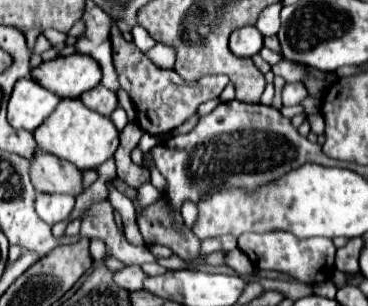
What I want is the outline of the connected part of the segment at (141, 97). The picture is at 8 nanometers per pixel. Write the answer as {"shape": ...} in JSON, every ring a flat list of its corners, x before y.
{"shape":[[117,25,111,29,111,43,113,43,113,61,119,73,121,87,129,93,137,107,137,123,143,131,151,135,165,135,171,129,185,123,189,117,193,117,201,103,209,99,217,99,225,85,229,83,227,75,209,75,199,81,185,81,181,79,173,69,161,69,157,67,147,55,143,55,133,43,125,41,121,37,121,31]]}

